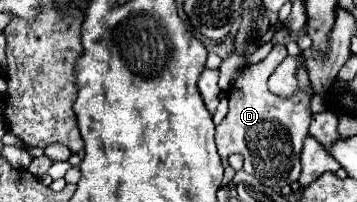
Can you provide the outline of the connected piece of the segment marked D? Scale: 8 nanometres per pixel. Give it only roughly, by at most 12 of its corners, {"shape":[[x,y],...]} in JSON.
{"shape":[[283,44],[245,66],[227,98],[215,144],[265,186],[299,178],[311,124],[307,70],[301,92],[279,98],[267,80]]}

